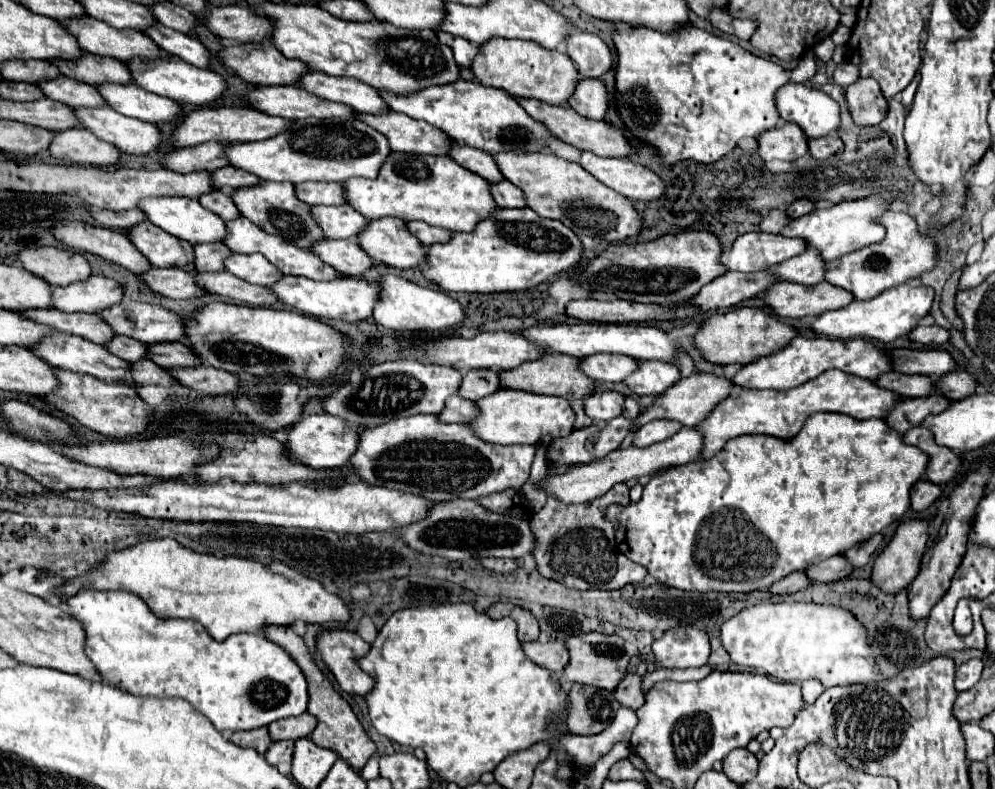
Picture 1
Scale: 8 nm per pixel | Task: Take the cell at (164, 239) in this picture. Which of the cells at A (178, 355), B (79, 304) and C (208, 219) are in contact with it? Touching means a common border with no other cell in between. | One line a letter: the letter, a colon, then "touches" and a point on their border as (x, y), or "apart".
A: apart
B: apart
C: touches (168, 232)

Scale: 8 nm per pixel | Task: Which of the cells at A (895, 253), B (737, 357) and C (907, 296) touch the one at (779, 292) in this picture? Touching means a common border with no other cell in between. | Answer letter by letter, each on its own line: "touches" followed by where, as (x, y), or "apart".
A: touches (840, 288)
B: touches (774, 314)
C: touches (832, 309)

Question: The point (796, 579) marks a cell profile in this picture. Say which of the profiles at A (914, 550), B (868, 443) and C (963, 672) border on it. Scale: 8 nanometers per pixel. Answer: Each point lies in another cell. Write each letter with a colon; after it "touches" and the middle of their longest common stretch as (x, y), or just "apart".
A: apart
B: touches (783, 577)
C: apart

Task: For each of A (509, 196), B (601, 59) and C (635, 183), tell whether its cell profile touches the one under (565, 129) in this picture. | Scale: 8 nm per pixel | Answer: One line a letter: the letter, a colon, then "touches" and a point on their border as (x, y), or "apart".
A: apart
B: apart
C: touches (603, 156)

